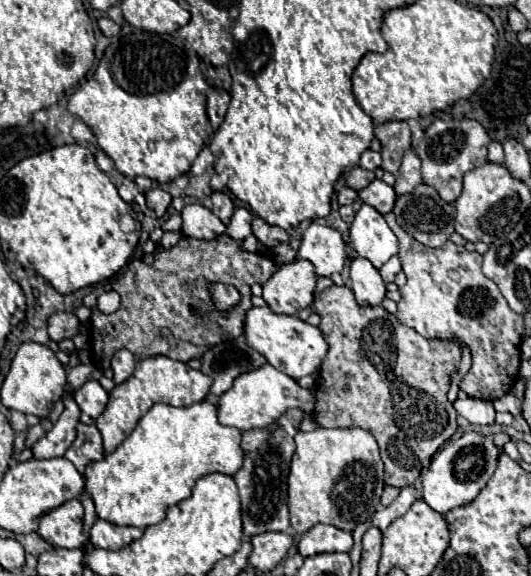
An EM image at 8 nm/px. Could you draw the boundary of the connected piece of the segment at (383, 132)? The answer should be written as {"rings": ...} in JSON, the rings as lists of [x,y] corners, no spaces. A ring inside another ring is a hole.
{"rings":[[[383,122],[375,126],[375,136],[381,142],[381,168],[397,174],[403,152],[411,148],[411,128],[407,122]]]}

